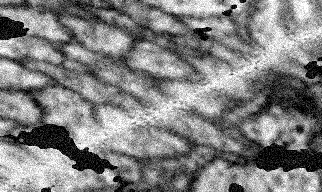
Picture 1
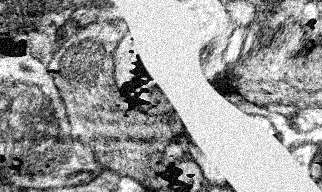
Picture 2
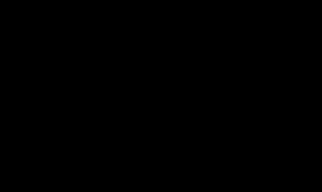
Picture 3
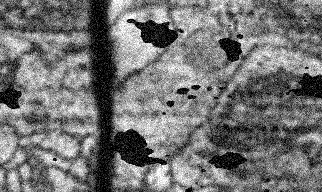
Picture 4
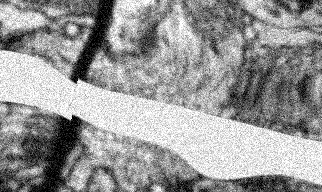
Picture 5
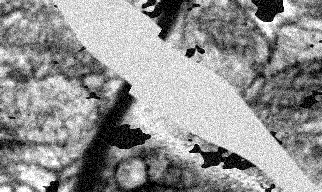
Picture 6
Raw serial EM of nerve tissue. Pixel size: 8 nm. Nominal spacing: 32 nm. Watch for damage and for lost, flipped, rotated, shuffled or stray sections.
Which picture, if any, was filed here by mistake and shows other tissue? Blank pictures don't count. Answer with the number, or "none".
1

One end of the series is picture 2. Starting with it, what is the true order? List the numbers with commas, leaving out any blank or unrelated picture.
2, 4, 6, 5

